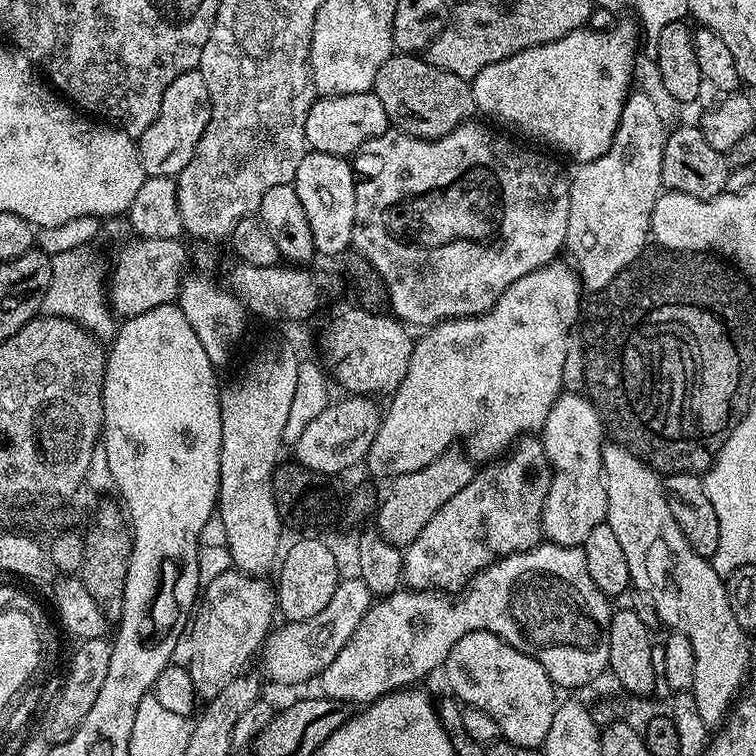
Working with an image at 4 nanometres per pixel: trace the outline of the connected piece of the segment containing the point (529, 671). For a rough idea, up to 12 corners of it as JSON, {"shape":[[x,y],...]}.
{"shape":[[489,632],[454,642],[442,673],[509,744],[540,748],[557,685]]}

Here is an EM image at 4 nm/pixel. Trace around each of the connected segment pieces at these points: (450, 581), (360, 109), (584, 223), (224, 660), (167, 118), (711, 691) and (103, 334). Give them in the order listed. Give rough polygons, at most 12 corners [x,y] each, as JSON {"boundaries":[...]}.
{"boundaries":[[[529,434],[403,549],[403,583],[459,594],[542,540],[552,467]],[[375,92],[321,96],[306,114],[313,152],[351,157],[389,131]],[[633,91],[571,175],[564,250],[587,291],[647,247],[667,133]],[[207,581],[186,667],[204,702],[249,667],[273,627],[273,585]],[[198,70],[178,74],[138,138],[145,177],[179,176],[212,117]],[[624,445],[602,462],[632,584],[694,650],[690,691],[723,725],[748,679],[749,633],[725,577]],[[52,256],[43,311],[101,342],[116,335],[101,262]]]}

